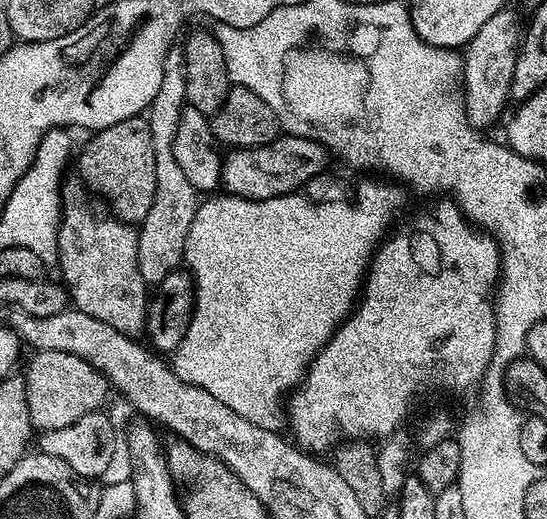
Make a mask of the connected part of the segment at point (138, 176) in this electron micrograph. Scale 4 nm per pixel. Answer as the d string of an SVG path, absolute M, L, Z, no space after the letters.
M139 114L126 121L118 121L118 125L103 127L91 138L92 140L78 151L80 182L93 196L103 200L107 210L116 218L123 223L138 225L146 217L146 213L150 213L150 205L154 205L156 192L154 145L150 145L150 125L147 118Z

